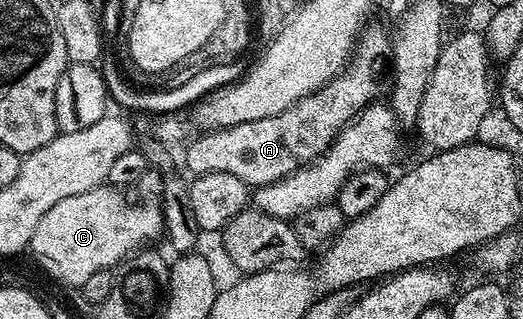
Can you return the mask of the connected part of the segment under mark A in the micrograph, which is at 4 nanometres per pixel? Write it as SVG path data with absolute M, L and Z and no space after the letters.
M366 28L362 30L361 37L357 39L357 45L353 48L353 56L349 59L345 69L339 71L329 83L323 88L319 88L313 94L307 95L303 100L299 100L295 104L291 104L291 108L287 108L283 112L279 112L279 116L271 116L270 118L264 118L263 120L251 120L247 124L235 124L234 126L228 126L222 130L214 130L212 132L202 133L202 138L197 138L189 147L185 150L185 166L190 170L190 175L196 176L198 174L206 174L207 172L231 172L231 176L239 176L239 180L243 180L246 186L250 188L260 188L262 186L269 186L273 182L278 182L281 178L286 178L287 175L293 174L301 166L307 165L309 162L316 162L317 157L325 151L337 139L337 134L340 132L348 122L351 121L360 110L364 110L366 106L378 101L382 97L381 85L386 85L387 82L387 59L391 54L391 38L388 33L385 34L381 30L372 30L372 28Z

